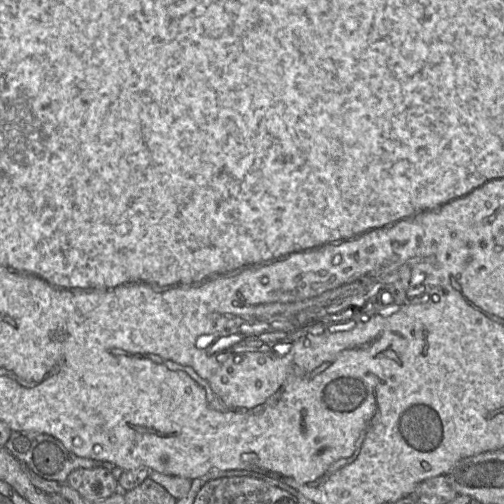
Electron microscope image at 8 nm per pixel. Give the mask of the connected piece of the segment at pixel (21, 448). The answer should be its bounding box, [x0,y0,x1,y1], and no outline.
[4,431,116,484]

